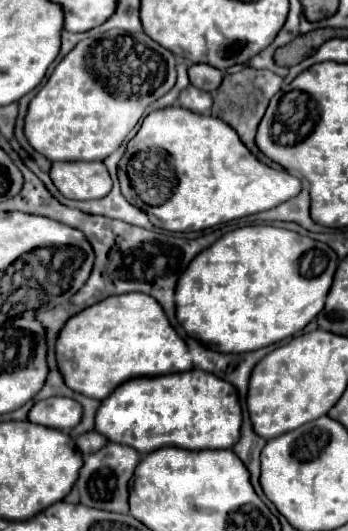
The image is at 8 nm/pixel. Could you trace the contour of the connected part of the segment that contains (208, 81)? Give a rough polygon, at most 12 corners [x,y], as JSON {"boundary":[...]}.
{"boundary":[[208,64],[188,68],[192,86],[214,92],[224,74]]}

